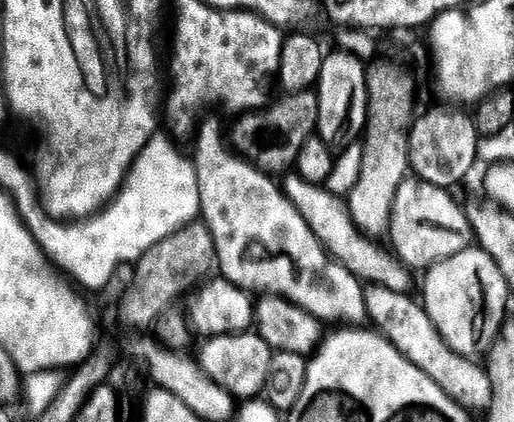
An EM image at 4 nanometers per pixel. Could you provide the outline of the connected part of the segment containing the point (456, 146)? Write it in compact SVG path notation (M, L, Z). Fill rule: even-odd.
M454 111L454 114L446 112L430 112L424 116L419 115L411 128L409 162L411 173L422 181L430 185L440 186L447 190L453 189L452 186L460 183L477 165L477 144L479 142L478 131L475 129L474 119L471 115L464 115Z

